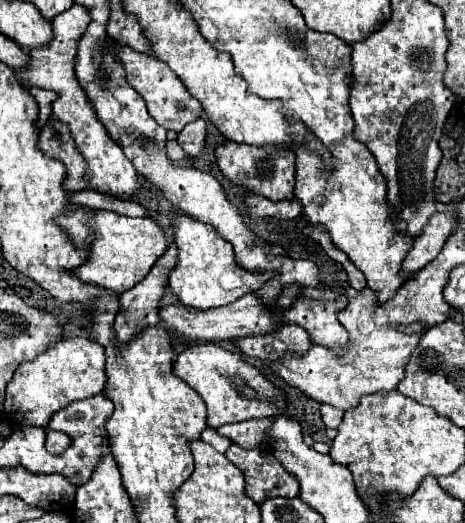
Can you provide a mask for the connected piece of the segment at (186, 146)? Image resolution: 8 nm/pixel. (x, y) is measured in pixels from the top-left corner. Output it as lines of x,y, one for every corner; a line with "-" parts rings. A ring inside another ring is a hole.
199,118
191,124
187,124
179,136
177,136
177,142
179,146
189,154
189,156
197,156
203,152
203,140
205,140
205,134
207,134
207,128
205,128
205,122

